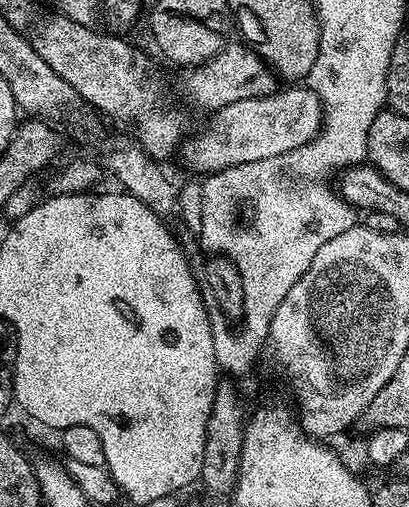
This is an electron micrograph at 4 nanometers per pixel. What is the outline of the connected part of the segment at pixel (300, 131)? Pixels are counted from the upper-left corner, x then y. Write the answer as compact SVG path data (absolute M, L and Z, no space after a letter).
M307 87L284 88L269 97L238 99L238 103L215 110L211 114L212 126L209 129L185 136L178 150L179 156L184 156L190 168L207 175L229 169L231 165L271 162L311 144L324 124L324 109L320 106L318 95Z

